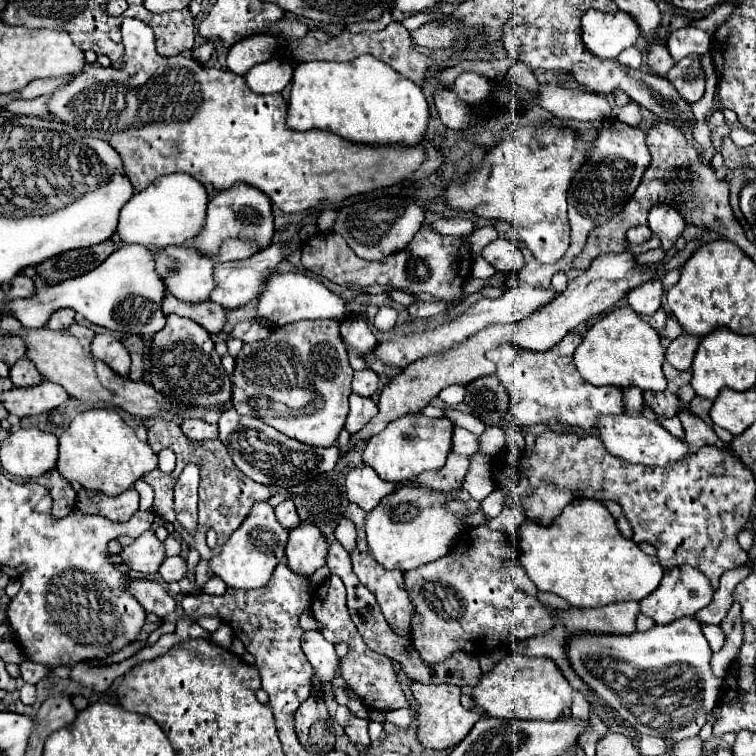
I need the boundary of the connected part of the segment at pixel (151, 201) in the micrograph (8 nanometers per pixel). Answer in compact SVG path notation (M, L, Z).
M167 174L149 184L149 188L135 192L133 198L121 208L117 236L123 242L137 242L143 246L167 248L167 246L183 246L193 236L197 236L199 228L205 220L207 210L207 192L205 188L187 174Z

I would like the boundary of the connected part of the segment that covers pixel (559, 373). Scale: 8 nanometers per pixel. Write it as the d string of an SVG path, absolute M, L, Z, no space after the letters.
M565 336L555 348L545 352L533 352L527 348L519 348L513 344L505 344L493 352L489 352L489 360L495 362L495 378L509 392L511 402L507 410L507 420L513 426L529 428L533 424L561 422L571 428L591 430L595 420L601 414L621 414L623 412L623 394L617 386L593 386L583 380L573 364L573 352L581 336Z

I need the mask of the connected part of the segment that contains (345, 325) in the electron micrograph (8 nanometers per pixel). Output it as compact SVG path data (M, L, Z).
M349 316L347 320L341 322L341 338L345 340L347 346L357 350L361 358L371 354L373 348L377 346L375 334L371 332L371 328L361 316Z

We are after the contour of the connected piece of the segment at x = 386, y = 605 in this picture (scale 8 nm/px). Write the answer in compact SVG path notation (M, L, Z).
M349 504L347 510L345 510L345 518L351 520L357 528L357 548L351 550L351 562L353 562L353 572L357 574L357 578L375 594L379 606L381 606L381 612L387 620L387 624L395 630L397 636L403 636L403 638L409 638L411 636L411 616L413 616L413 602L409 598L409 592L405 590L405 578L403 578L403 572L395 572L395 570L385 570L385 568L379 568L379 564L375 564L375 560L371 558L371 554L367 552L367 542L365 542L365 536L363 536L363 516L365 512L355 506L355 504Z

